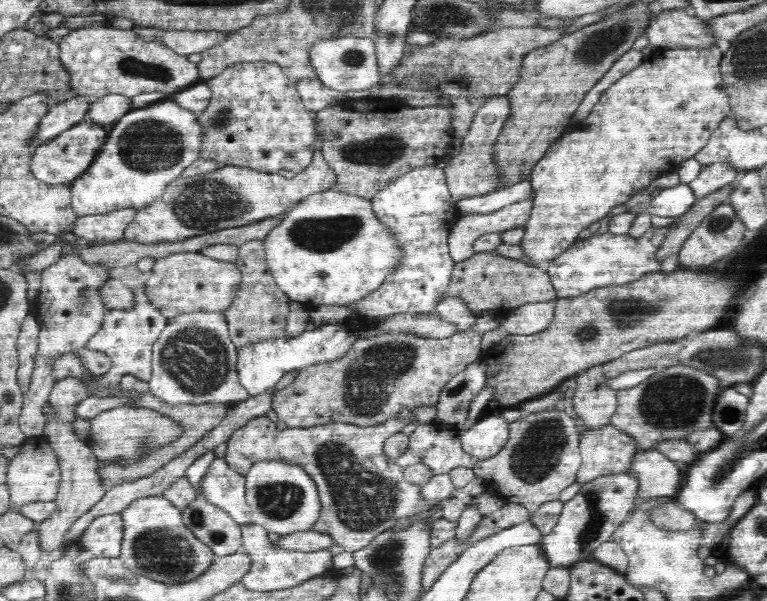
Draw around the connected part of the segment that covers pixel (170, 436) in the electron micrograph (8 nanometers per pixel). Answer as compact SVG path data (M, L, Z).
M122 406L102 411L91 420L91 434L86 440L92 448L94 456L101 464L117 462L124 466L130 466L142 458L142 454L148 454L148 450L162 448L166 444L172 444L174 440L182 437L184 428L152 409Z

